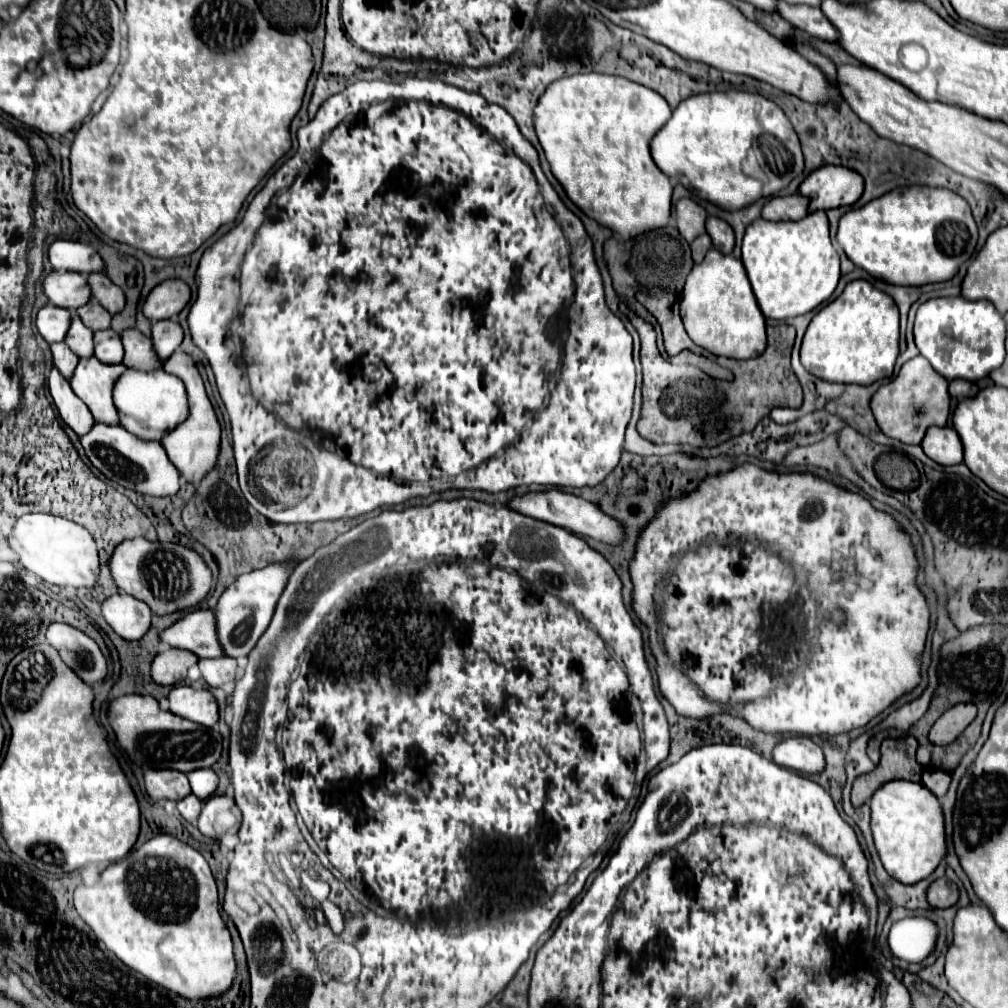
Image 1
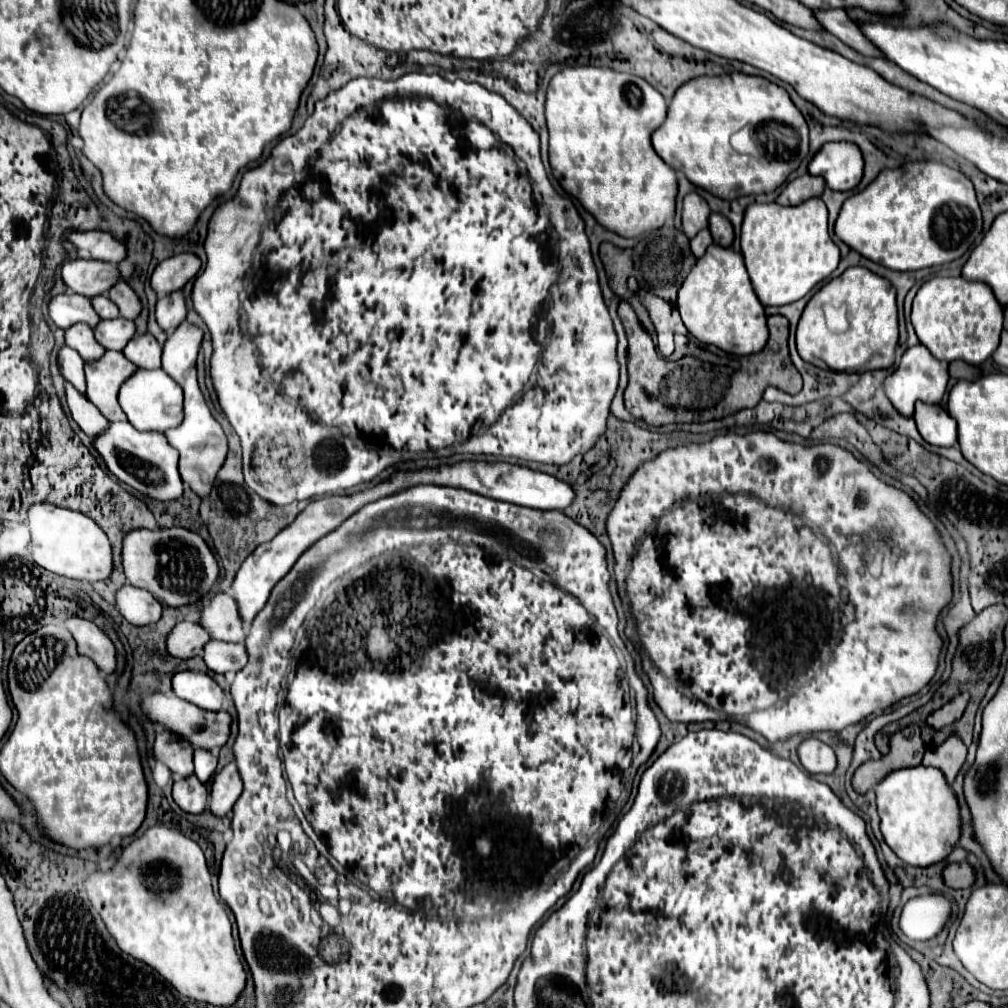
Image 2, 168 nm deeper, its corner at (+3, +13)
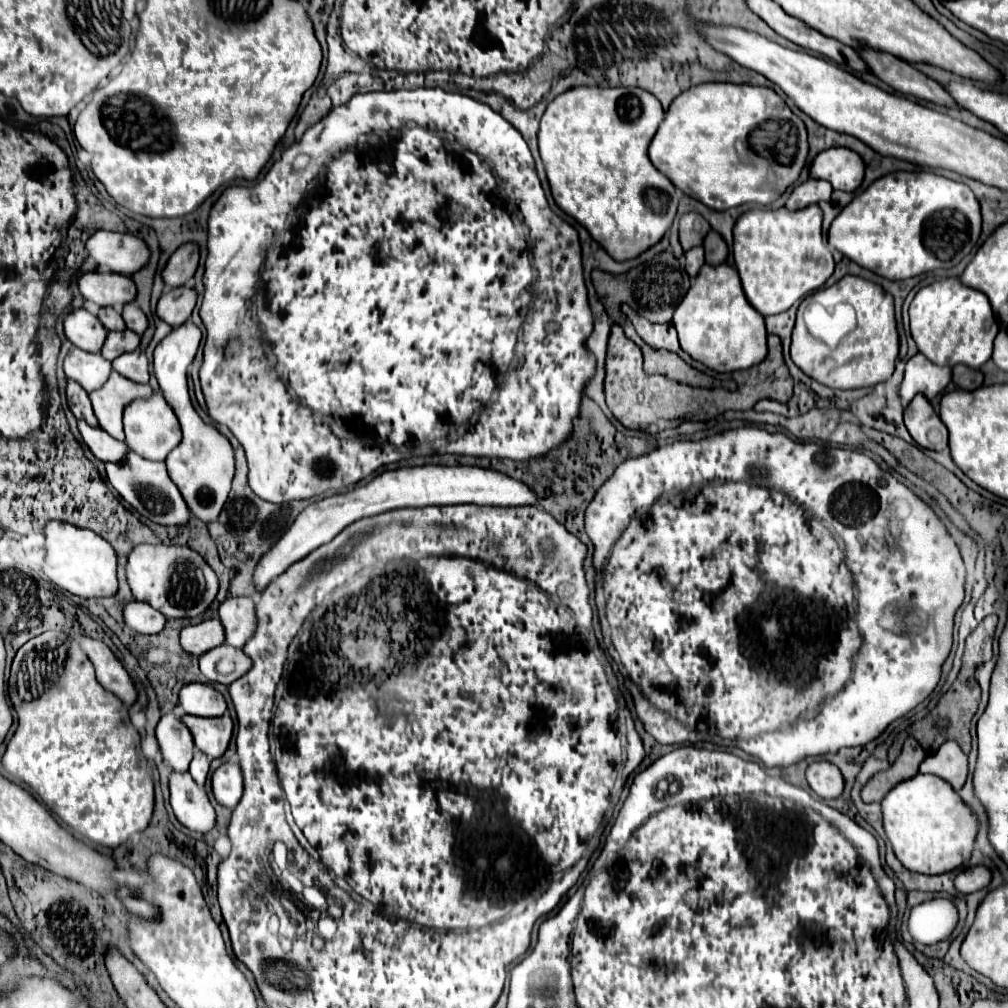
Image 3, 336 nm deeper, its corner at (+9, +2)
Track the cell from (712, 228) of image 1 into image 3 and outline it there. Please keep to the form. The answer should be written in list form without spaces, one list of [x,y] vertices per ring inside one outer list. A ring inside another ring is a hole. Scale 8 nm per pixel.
[[[709,231],[705,241],[703,241],[703,249],[705,249],[705,261],[709,265],[719,265],[727,259],[727,243],[723,241],[723,237],[717,231]]]

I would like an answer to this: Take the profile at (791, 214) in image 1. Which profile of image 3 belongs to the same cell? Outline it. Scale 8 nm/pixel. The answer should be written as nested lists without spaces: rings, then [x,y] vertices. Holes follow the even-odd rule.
[[[809,179],[793,189],[785,207],[787,209],[803,209],[803,207],[819,203],[819,201],[829,201],[831,193],[833,193],[833,187],[829,181]]]

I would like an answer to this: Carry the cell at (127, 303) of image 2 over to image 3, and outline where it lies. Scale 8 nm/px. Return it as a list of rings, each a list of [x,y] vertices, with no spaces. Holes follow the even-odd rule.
[[[127,303],[127,305],[123,307],[123,319],[125,319],[125,323],[127,323],[127,329],[131,329],[131,331],[135,331],[135,333],[139,333],[139,335],[143,335],[145,329],[149,327],[147,317],[145,317],[145,313],[139,309],[137,303]]]

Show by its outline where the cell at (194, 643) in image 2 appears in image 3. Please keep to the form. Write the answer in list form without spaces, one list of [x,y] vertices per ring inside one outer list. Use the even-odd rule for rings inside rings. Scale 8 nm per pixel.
[[[219,617],[205,619],[197,625],[187,625],[181,631],[181,645],[187,653],[193,655],[203,655],[205,651],[223,643],[225,643],[225,631]]]

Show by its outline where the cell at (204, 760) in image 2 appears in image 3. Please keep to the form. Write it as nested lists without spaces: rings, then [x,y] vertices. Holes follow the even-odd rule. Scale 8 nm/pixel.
[[[195,749],[195,757],[191,761],[191,767],[189,767],[189,773],[191,777],[199,783],[199,785],[205,785],[207,781],[207,773],[209,773],[209,757],[205,753],[201,753],[199,749]]]

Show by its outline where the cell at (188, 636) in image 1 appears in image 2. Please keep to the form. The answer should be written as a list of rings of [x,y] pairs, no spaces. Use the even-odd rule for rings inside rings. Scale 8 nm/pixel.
[[[215,594],[211,602],[205,602],[199,610],[197,624],[209,632],[213,640],[243,642],[245,630],[241,618],[237,618],[237,606],[229,594]]]

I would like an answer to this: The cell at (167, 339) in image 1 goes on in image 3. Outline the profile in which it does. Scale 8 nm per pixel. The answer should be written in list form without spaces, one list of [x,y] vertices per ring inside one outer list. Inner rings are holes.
[[[175,287],[161,295],[157,303],[157,315],[171,327],[183,325],[195,307],[197,291],[191,287]]]

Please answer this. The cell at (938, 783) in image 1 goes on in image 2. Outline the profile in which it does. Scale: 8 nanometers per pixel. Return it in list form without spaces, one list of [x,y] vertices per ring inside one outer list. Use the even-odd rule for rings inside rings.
[[[949,736],[947,742],[937,746],[935,750],[925,752],[923,766],[939,768],[945,774],[945,780],[951,784],[955,780],[961,764],[965,762],[965,756],[967,756],[967,746],[957,736]]]

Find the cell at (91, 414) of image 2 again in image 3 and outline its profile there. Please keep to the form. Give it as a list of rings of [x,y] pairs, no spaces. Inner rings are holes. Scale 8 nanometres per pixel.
[[[79,421],[79,431],[87,443],[87,447],[93,451],[93,455],[101,461],[107,463],[121,463],[125,461],[129,447],[121,441],[115,441],[113,437],[107,437],[107,433],[103,433],[103,429],[99,427],[91,427],[85,421]]]

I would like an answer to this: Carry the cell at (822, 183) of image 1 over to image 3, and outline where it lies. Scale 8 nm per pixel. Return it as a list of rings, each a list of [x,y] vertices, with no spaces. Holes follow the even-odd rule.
[[[831,147],[819,153],[811,165],[813,179],[825,179],[833,189],[853,193],[865,175],[865,165],[859,153],[847,147]]]

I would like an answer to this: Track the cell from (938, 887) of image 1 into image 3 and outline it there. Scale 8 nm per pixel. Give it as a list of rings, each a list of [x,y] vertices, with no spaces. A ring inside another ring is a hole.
[[[985,865],[967,867],[955,879],[955,887],[959,893],[973,893],[987,887],[989,883],[991,883],[991,871]]]

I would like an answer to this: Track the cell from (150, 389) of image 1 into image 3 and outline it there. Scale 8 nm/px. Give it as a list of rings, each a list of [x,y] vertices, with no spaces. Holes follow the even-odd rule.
[[[155,393],[149,399],[133,401],[127,407],[127,411],[123,413],[123,423],[125,423],[125,435],[127,435],[129,449],[145,459],[165,461],[165,457],[181,443],[179,421],[177,421],[175,413],[169,409],[169,405],[161,393]]]

